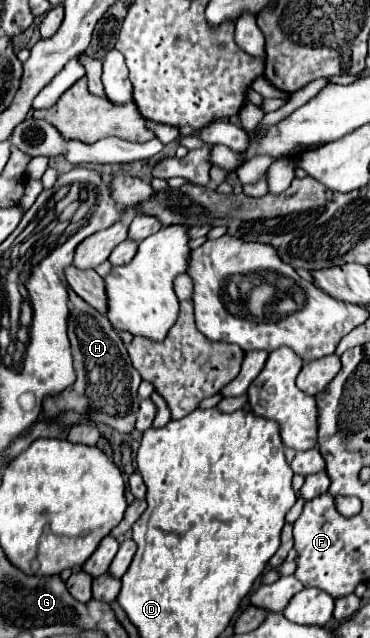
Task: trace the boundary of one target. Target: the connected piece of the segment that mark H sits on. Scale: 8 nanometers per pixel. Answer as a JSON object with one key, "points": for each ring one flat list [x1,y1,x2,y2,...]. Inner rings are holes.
{"points":[[69,289,69,301,71,301,71,307,69,307,71,311,67,319,67,331,69,331,69,341,73,349,77,381,71,387,63,389,63,393,43,399,45,417,57,417,63,411,75,411,81,415,87,415,89,421,97,425,129,435,135,429,135,419,139,409,137,387,143,379,131,365,127,349,119,333,109,323,109,319,99,311,95,311,91,305,87,305,73,289]]}

